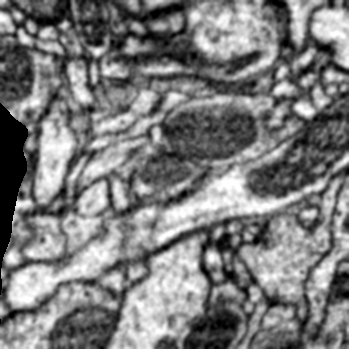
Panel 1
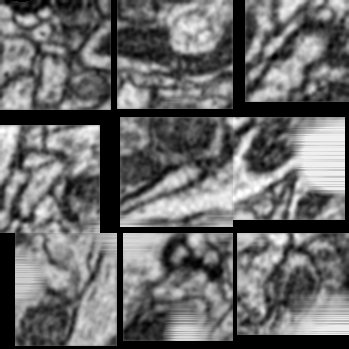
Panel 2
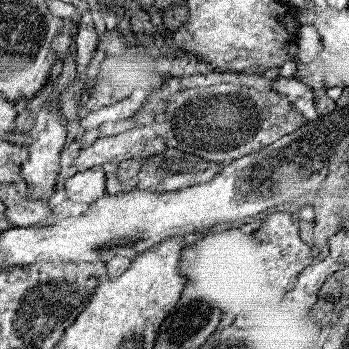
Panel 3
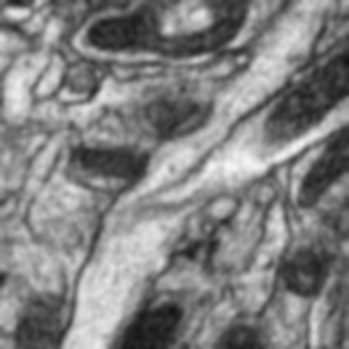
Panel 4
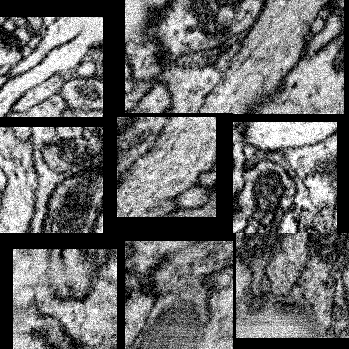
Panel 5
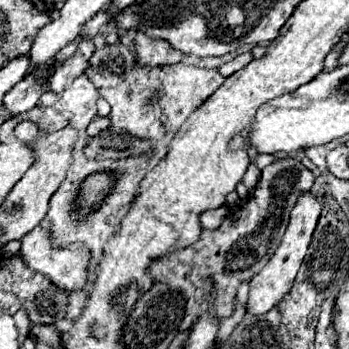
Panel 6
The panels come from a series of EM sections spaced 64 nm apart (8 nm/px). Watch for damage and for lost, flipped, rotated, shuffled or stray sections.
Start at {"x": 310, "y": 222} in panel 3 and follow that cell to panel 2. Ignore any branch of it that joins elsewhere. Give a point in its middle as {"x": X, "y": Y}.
{"x": 263, "y": 209}

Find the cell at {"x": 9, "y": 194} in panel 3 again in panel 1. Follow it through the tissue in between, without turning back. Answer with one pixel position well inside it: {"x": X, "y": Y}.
{"x": 50, "y": 245}

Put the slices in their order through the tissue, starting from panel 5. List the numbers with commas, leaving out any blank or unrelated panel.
5, 6, 4, 2, 1, 3

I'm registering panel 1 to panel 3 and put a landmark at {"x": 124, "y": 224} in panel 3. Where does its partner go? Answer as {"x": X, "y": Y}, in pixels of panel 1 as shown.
{"x": 135, "y": 237}

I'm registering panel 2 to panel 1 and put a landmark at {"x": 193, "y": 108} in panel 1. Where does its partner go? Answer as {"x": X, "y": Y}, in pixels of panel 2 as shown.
{"x": 172, "y": 102}

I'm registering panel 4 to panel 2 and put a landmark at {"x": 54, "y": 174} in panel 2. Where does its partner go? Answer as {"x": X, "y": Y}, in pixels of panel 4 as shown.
{"x": 71, "y": 140}

